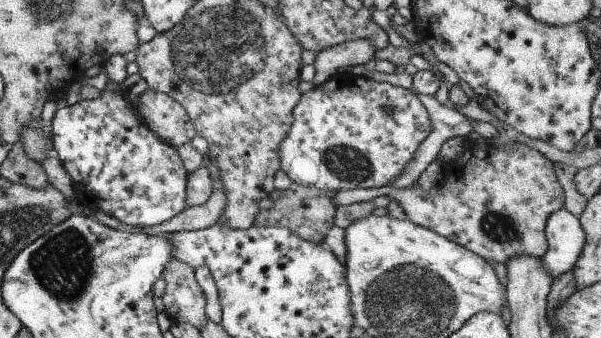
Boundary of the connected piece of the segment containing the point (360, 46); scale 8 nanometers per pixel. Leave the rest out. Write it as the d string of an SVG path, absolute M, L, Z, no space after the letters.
M356 39L327 47L315 53L312 63L314 67L312 83L315 86L323 83L325 78L334 75L339 67L366 64L375 51L374 43L366 39Z

